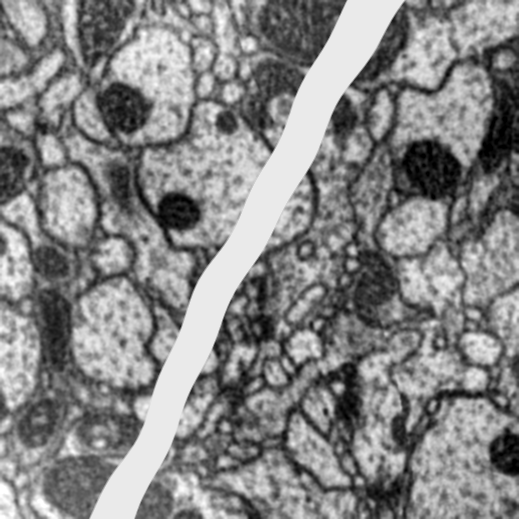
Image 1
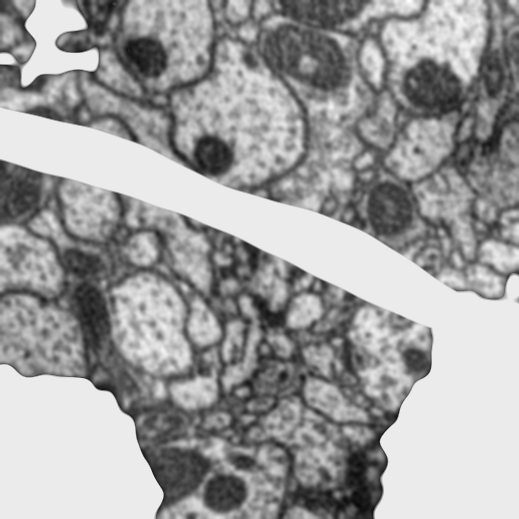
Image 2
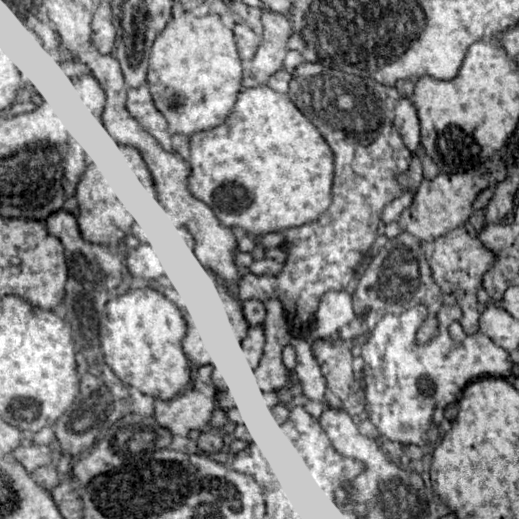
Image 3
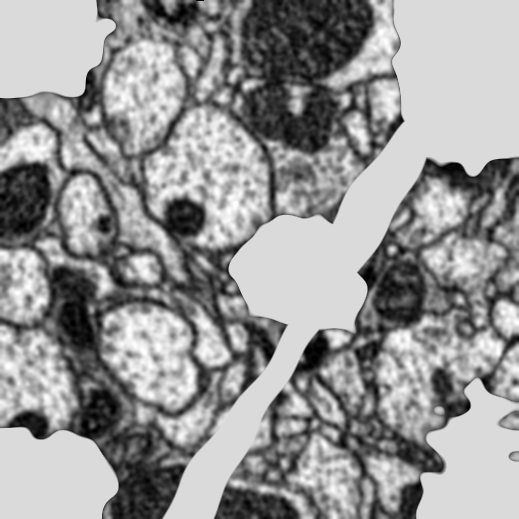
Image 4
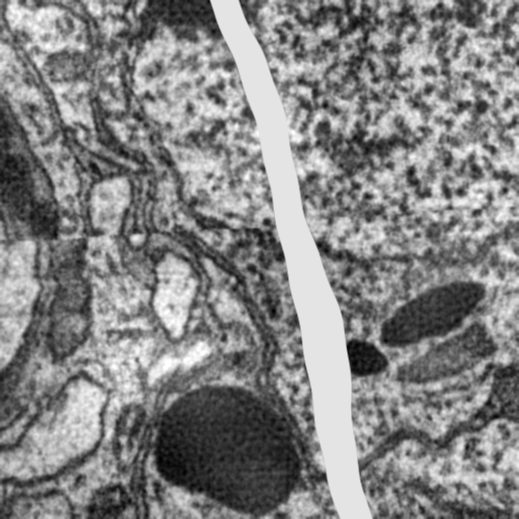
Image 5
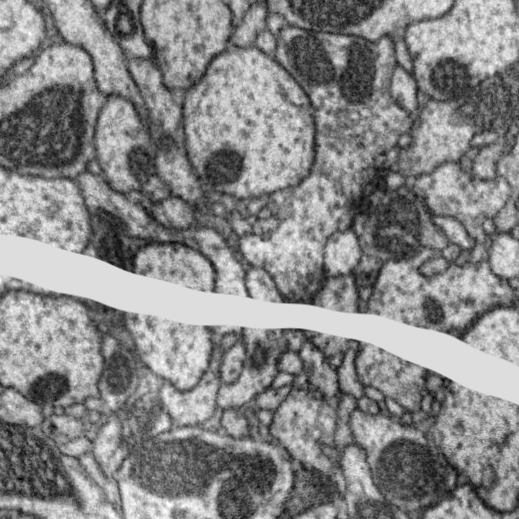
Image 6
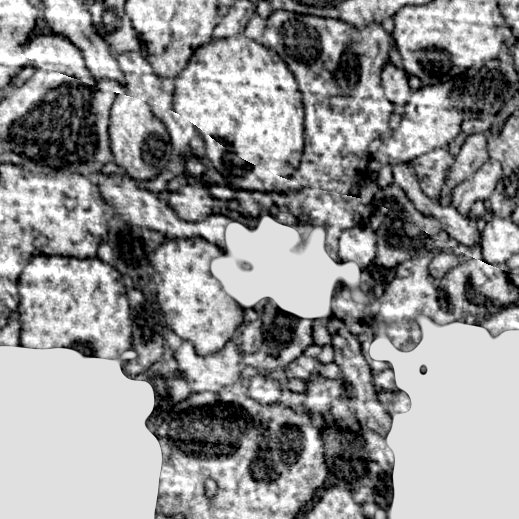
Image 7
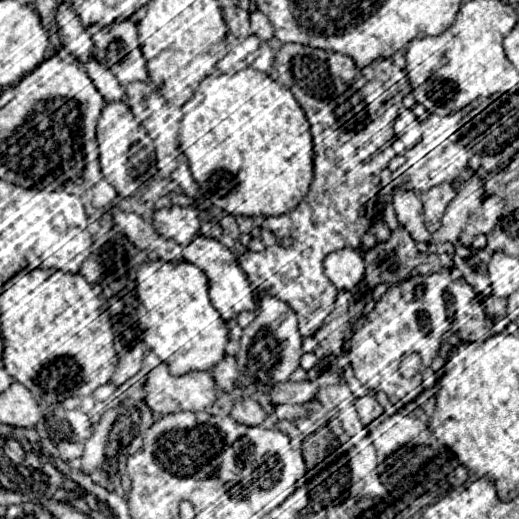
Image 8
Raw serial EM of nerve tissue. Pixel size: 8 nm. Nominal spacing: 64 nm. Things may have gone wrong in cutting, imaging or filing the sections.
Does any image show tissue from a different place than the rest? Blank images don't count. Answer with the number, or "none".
5

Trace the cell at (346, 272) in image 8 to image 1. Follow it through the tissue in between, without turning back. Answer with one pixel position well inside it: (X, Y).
(306, 344)

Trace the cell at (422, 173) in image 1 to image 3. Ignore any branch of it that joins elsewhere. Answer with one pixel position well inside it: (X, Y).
(463, 121)

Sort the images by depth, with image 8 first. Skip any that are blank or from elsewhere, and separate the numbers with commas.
8, 7, 6, 4, 3, 2, 1

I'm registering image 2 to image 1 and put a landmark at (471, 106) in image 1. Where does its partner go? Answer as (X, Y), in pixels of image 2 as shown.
(458, 19)

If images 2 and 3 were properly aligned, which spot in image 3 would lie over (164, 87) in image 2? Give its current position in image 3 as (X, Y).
(185, 129)

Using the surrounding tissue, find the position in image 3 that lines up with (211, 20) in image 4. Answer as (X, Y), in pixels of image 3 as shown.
(272, 6)

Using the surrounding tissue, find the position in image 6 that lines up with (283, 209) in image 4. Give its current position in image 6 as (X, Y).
(326, 152)

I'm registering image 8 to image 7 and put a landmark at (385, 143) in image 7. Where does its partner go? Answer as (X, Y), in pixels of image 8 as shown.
(390, 176)

